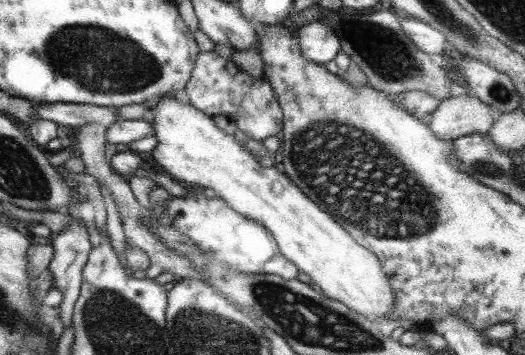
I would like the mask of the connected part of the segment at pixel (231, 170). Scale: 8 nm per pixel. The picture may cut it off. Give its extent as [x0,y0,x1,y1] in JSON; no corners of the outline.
[148,95,394,323]

